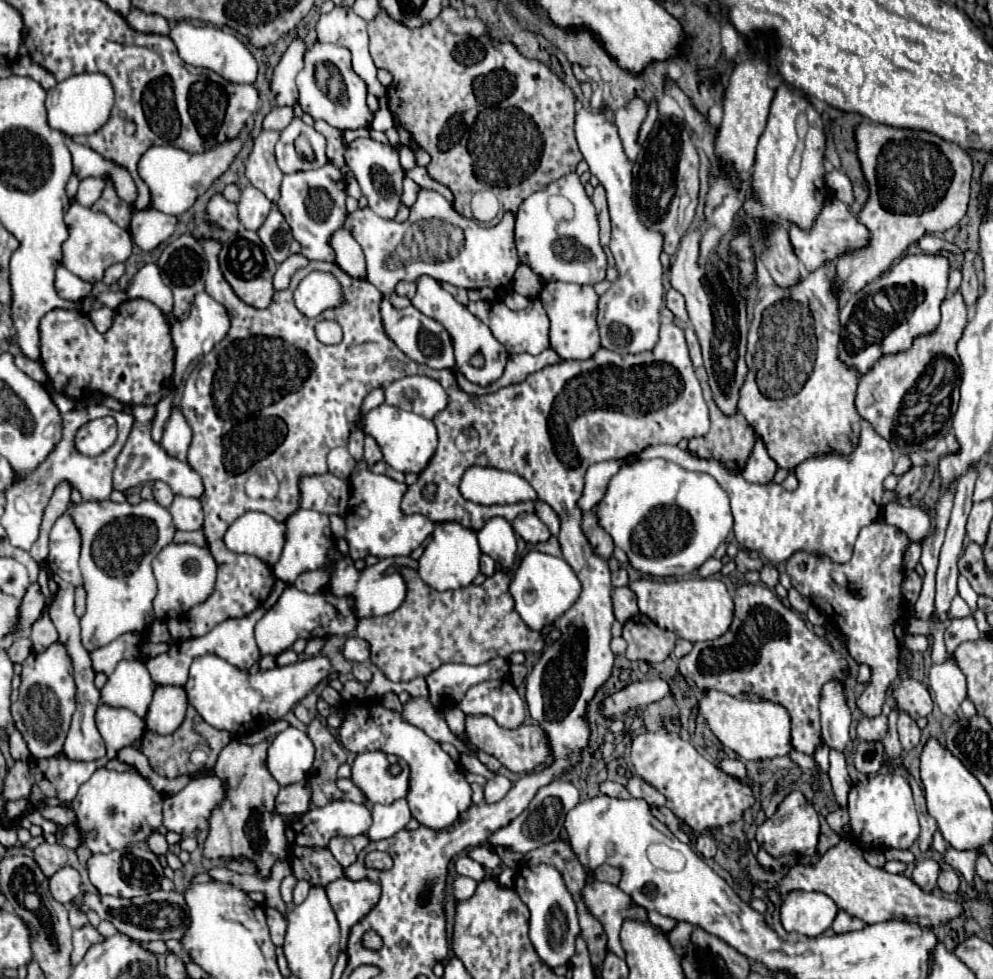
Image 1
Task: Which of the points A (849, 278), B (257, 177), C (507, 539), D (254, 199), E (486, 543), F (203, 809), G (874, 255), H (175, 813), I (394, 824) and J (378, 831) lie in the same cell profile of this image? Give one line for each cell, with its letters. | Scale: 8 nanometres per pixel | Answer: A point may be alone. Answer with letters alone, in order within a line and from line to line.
A G
B
C E
D
F H
I J

